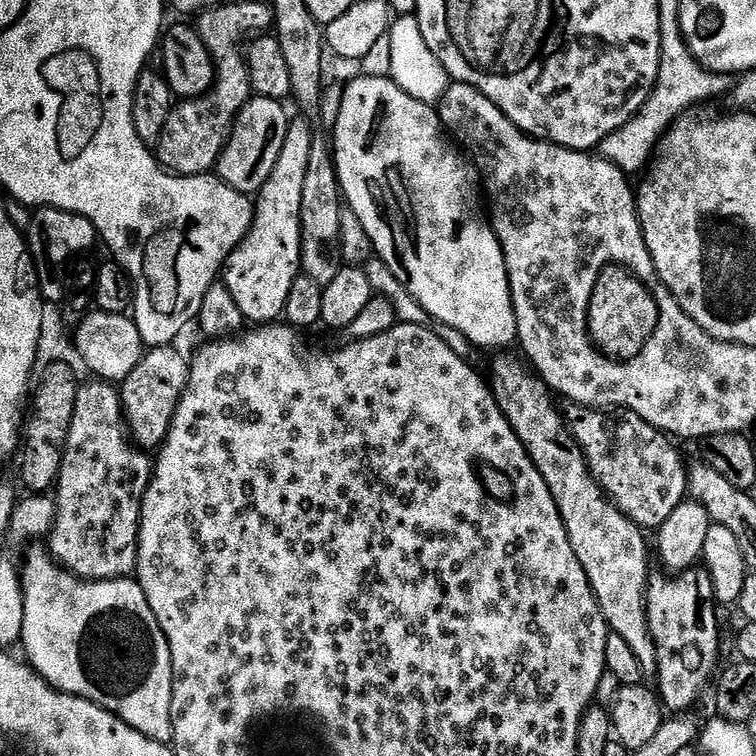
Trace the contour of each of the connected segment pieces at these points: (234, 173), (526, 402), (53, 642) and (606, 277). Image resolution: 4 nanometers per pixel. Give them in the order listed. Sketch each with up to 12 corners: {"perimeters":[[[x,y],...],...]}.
{"perimeters":[[[253,95],[214,172],[252,198],[266,186],[290,115]],[[493,355],[490,391],[542,474],[609,629],[641,665],[649,541],[593,478],[552,389]],[[32,548],[27,663],[172,740],[172,663],[132,578]],[[623,265],[600,272],[588,330],[632,360],[660,324],[653,291]]]}

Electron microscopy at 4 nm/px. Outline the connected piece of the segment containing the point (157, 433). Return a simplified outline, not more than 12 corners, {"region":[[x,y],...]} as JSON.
{"region":[[148,348],[122,381],[126,423],[141,449],[163,445],[190,360]]}

